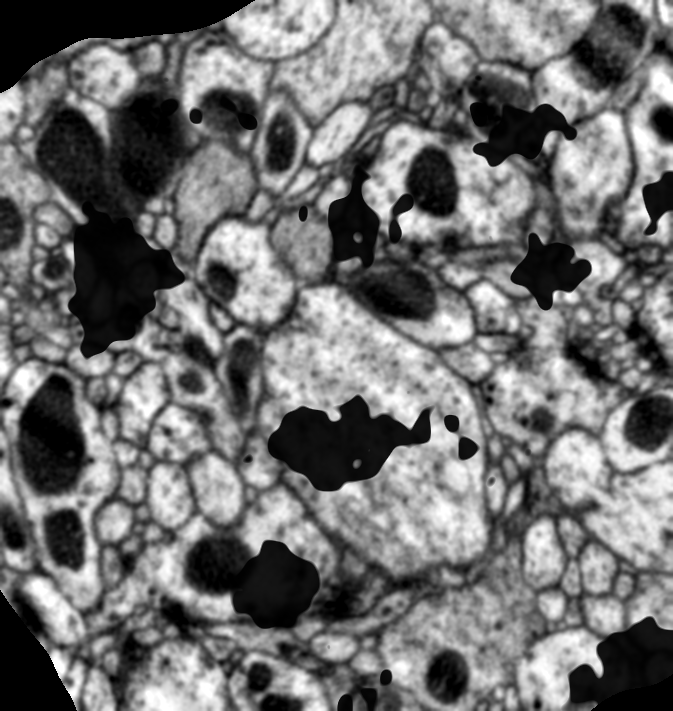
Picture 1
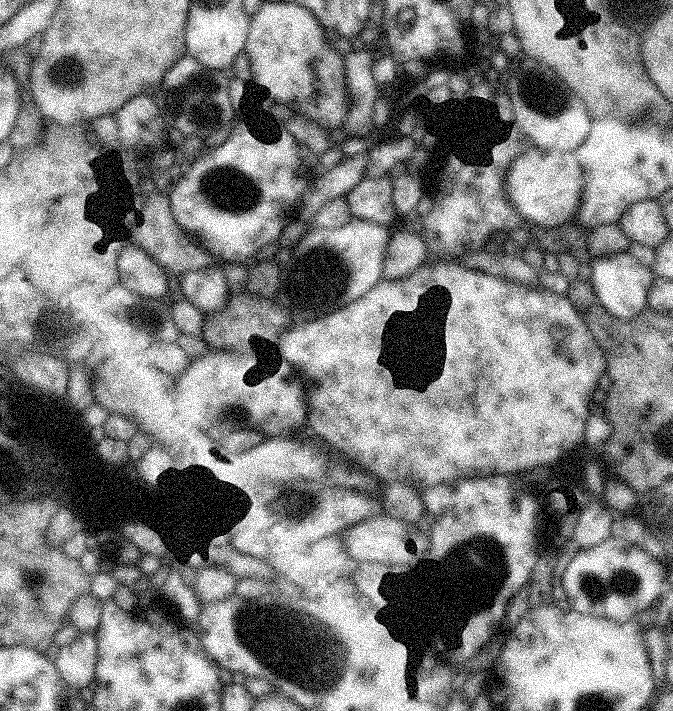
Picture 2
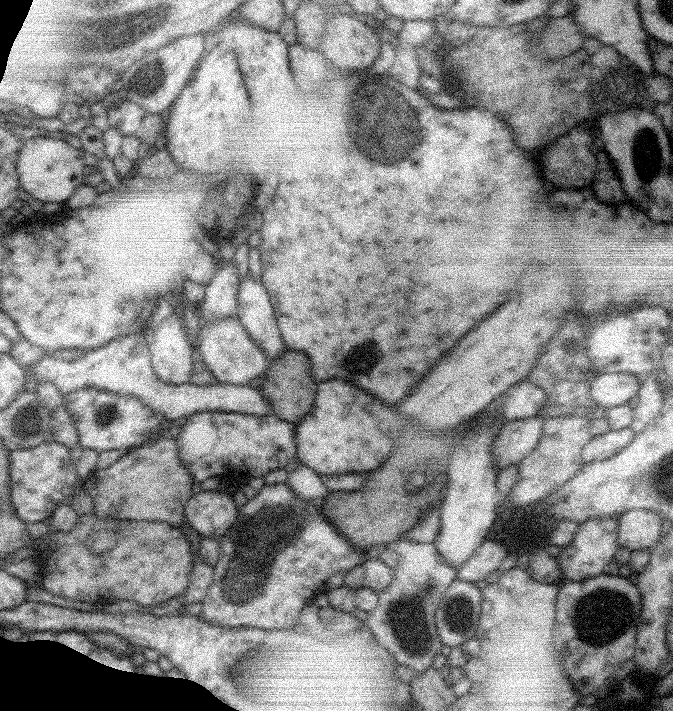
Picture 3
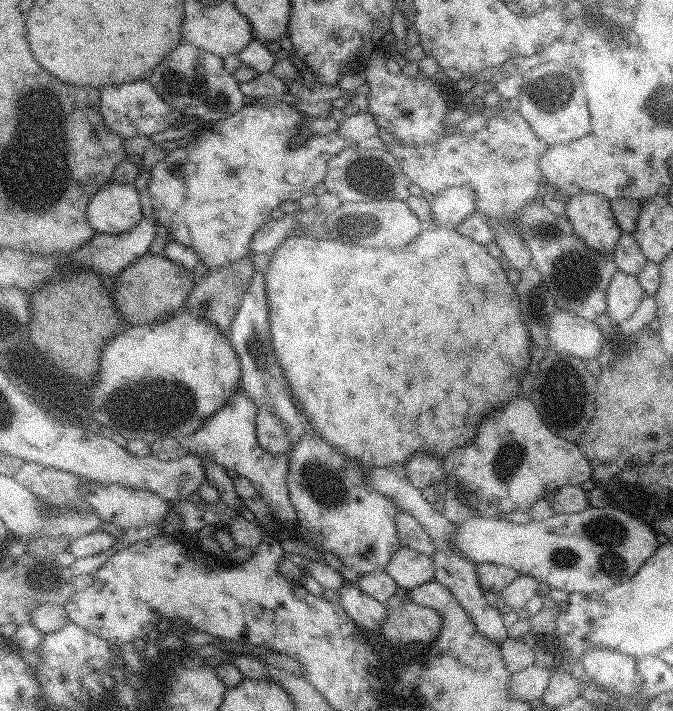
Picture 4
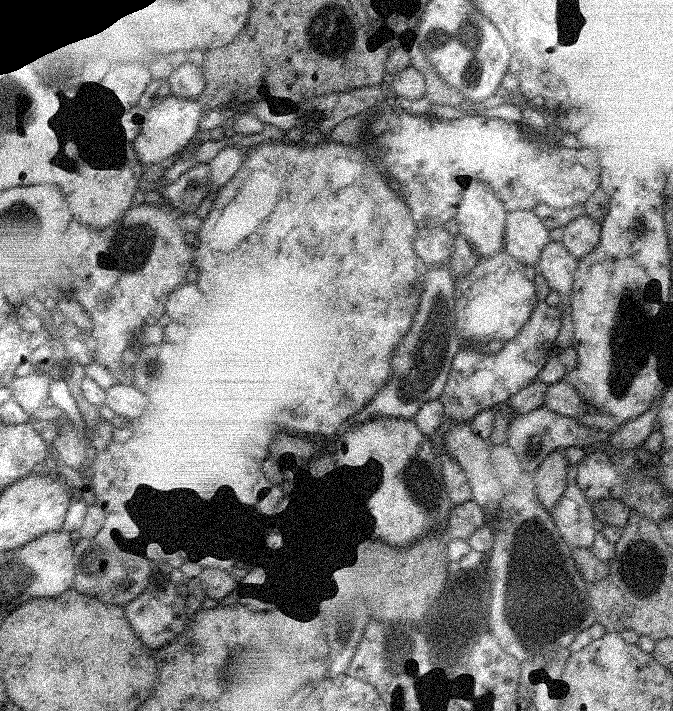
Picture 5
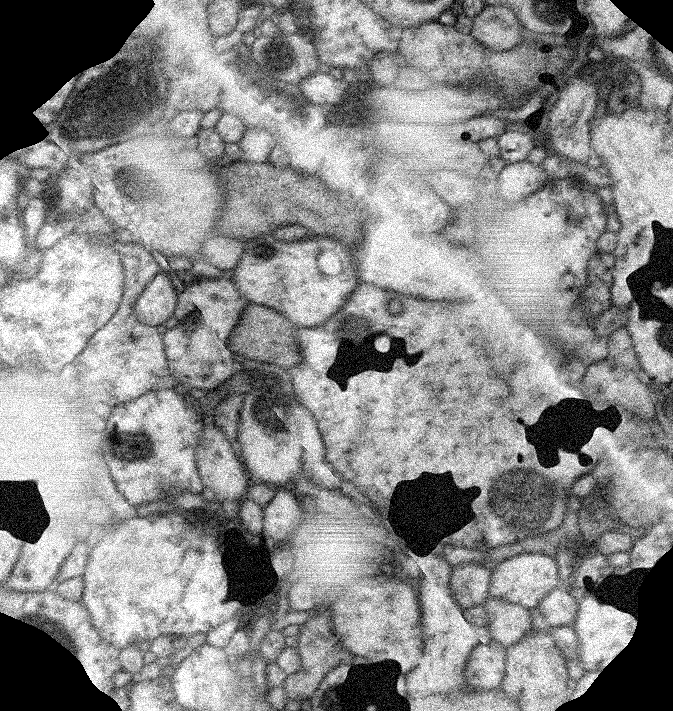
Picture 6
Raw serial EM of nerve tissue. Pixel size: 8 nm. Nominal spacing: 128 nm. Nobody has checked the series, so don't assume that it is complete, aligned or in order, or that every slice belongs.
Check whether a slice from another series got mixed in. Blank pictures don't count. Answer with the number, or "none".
none

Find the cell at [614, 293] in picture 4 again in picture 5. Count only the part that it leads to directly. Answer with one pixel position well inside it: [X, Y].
[187, 81]

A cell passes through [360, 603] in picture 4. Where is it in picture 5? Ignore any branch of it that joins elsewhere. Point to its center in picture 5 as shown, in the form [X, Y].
[581, 234]

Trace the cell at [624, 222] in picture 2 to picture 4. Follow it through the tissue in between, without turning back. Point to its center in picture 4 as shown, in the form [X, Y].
[659, 227]

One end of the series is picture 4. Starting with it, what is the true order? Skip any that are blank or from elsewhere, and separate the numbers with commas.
4, 5, 1, 2, 6, 3

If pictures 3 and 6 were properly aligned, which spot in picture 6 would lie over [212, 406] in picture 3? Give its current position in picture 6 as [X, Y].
[215, 389]

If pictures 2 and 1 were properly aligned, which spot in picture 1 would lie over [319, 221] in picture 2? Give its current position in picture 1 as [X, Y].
[441, 266]

